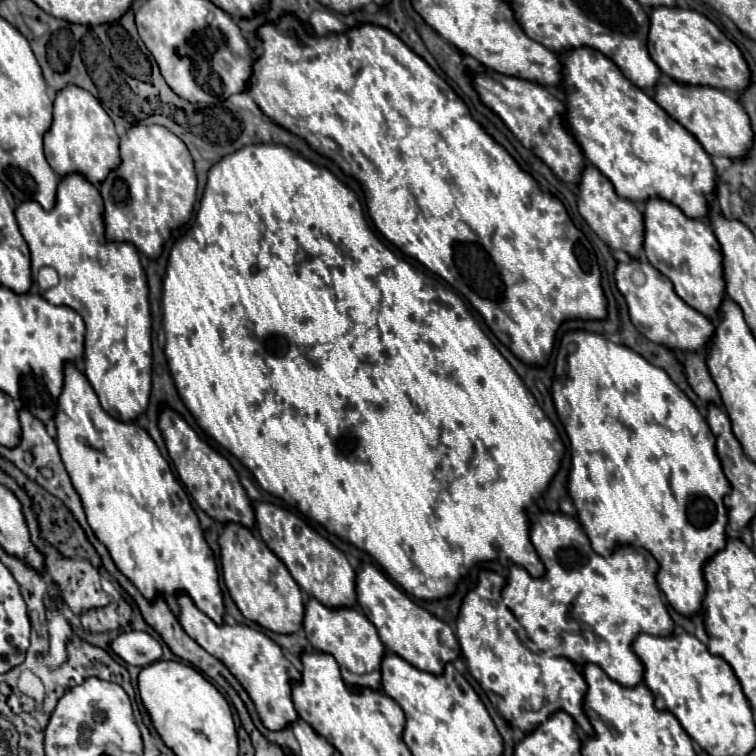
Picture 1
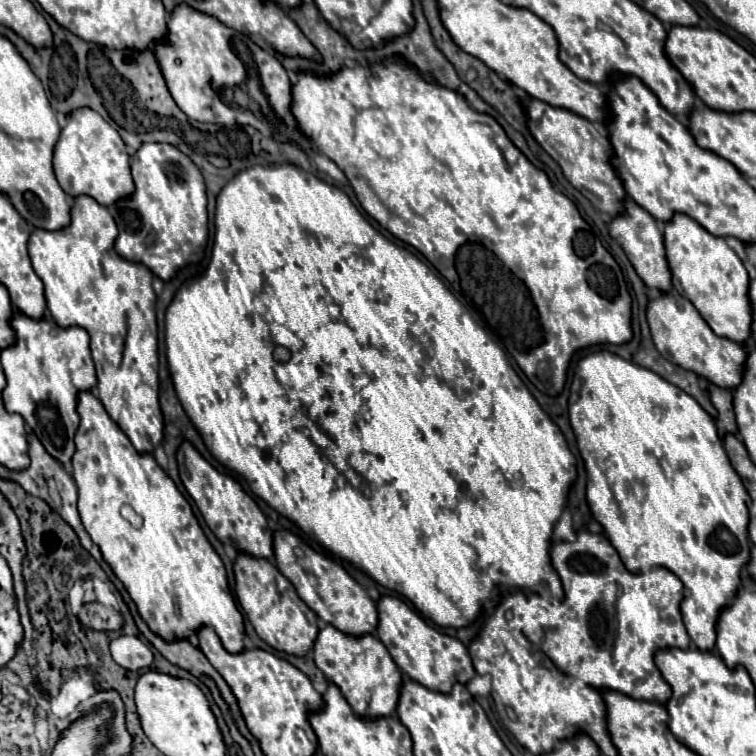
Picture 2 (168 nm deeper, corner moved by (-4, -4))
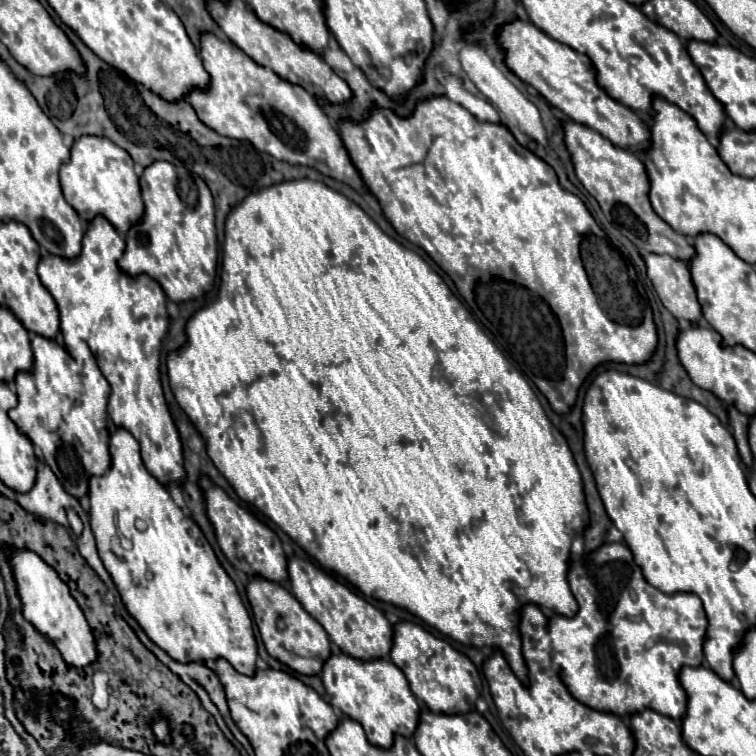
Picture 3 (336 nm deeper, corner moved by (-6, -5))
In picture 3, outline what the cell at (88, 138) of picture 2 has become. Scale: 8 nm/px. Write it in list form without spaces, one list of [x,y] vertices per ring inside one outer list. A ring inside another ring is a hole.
[[[82,136],[74,140],[70,162],[62,164],[60,168],[60,184],[66,202],[84,222],[92,222],[96,216],[104,216],[118,232],[128,232],[132,222],[140,222],[140,218],[144,218],[144,204],[138,176],[134,172],[134,162],[126,150],[108,138]]]

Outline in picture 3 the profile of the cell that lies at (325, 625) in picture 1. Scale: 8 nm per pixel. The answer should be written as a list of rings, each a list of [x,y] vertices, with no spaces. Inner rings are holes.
[[[332,654],[324,664],[322,682],[326,694],[330,696],[330,704],[338,708],[344,716],[356,720],[372,746],[376,748],[392,748],[394,736],[400,734],[404,738],[412,738],[422,714],[422,706],[412,694],[406,676],[400,668],[396,668],[390,660],[356,660],[346,654]]]

